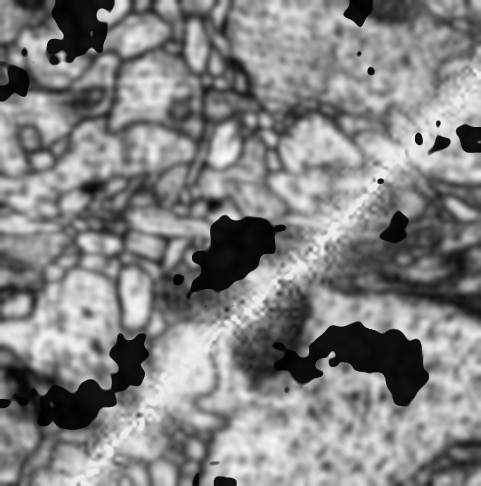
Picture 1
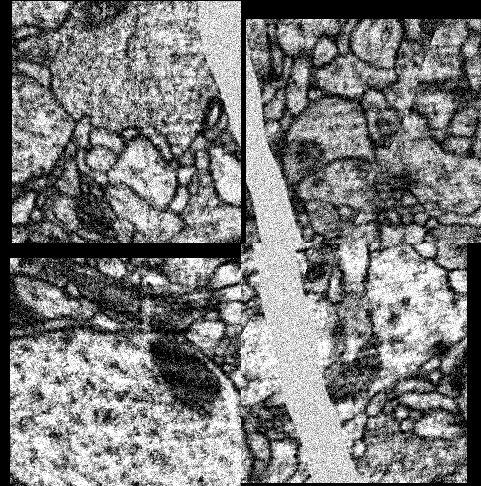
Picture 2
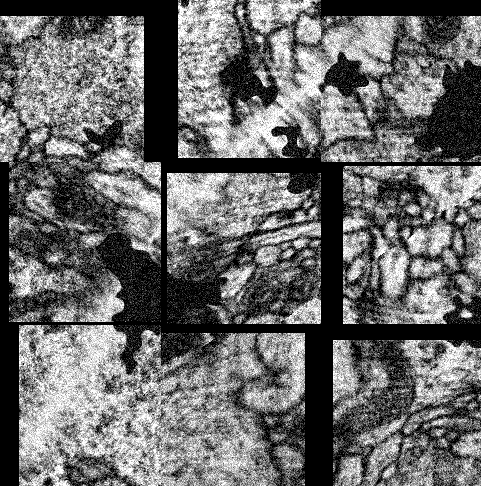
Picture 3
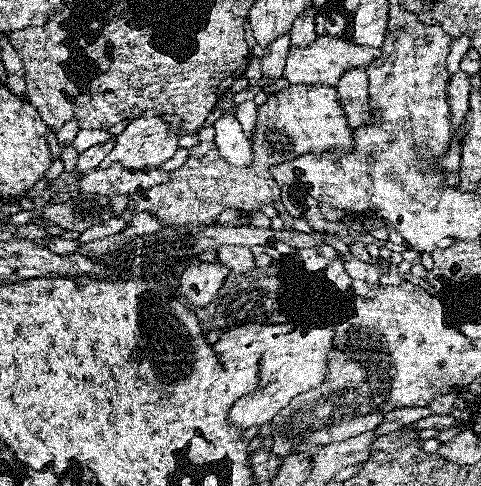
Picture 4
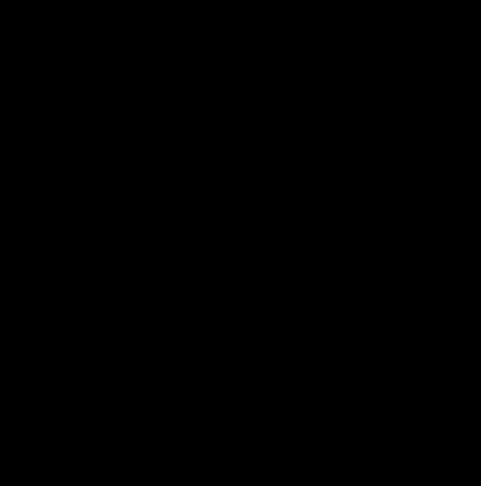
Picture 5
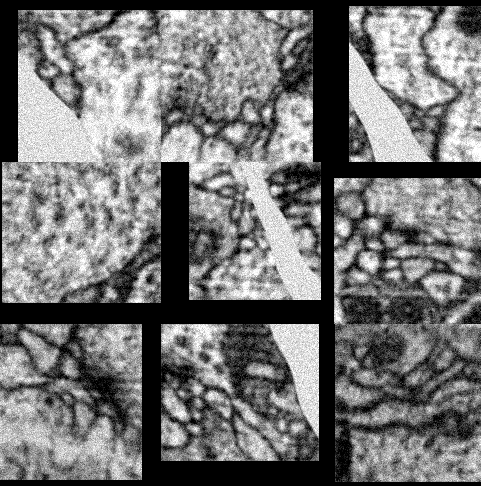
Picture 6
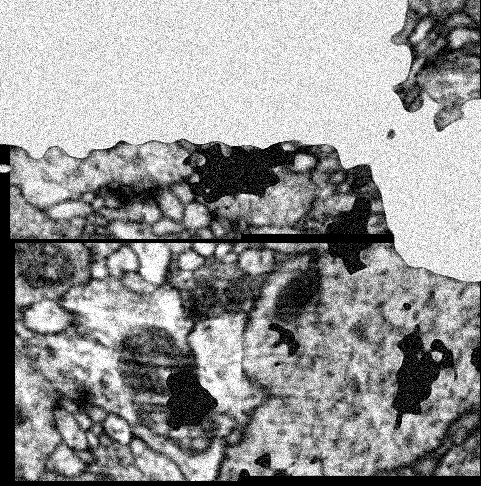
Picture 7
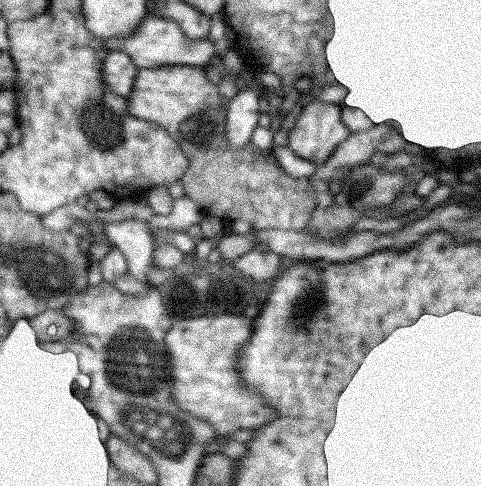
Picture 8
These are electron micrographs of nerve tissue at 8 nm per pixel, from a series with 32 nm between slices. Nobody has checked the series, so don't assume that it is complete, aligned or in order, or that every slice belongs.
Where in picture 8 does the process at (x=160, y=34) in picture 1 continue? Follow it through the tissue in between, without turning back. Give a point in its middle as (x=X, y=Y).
(x=161, y=42)

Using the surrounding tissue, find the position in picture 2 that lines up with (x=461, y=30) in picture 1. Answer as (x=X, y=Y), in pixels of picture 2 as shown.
(x=25, y=37)

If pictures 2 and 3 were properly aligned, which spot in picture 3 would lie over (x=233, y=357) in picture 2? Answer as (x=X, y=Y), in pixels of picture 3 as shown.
(x=250, y=304)

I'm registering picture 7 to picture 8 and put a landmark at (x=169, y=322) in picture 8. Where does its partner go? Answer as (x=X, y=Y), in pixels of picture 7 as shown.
(x=192, y=322)

